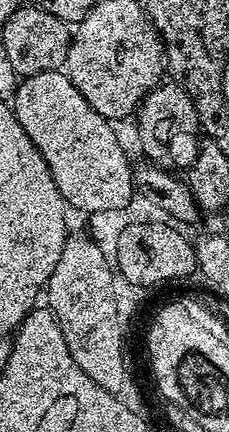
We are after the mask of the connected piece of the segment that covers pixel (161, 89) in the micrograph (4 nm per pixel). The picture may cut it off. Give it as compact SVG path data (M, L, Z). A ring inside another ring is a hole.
M167 81L153 88L153 90L148 91L146 97L143 98L142 103L139 105L137 112L138 119L139 143L143 146L144 153L151 158L148 160L154 166L172 173L183 173L193 165L201 142L201 111L200 108L193 105L189 93L185 93L185 89L181 89L178 83Z

